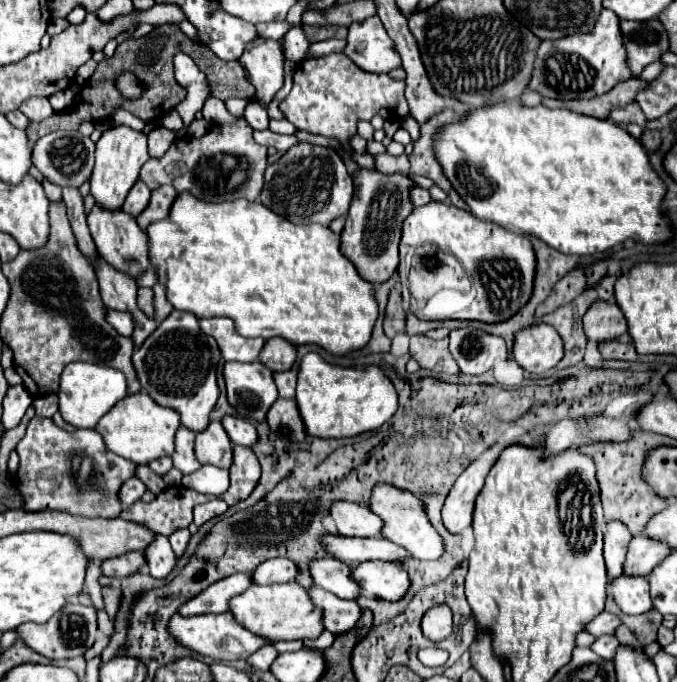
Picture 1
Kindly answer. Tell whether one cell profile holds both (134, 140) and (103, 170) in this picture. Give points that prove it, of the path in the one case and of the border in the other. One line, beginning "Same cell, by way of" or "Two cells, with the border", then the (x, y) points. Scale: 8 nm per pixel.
Same cell, by way of (119, 157)

